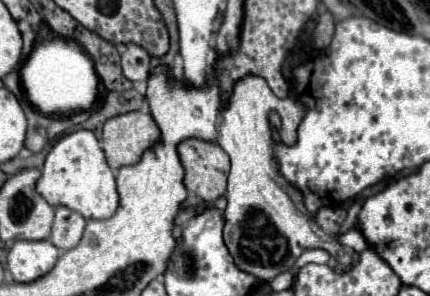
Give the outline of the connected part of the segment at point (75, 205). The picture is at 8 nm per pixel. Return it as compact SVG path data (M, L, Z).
M76 130L60 138L46 156L42 178L36 184L38 194L50 202L50 206L66 206L86 220L90 218L110 218L118 208L118 190L112 168L106 162L104 150L98 138L90 130Z

